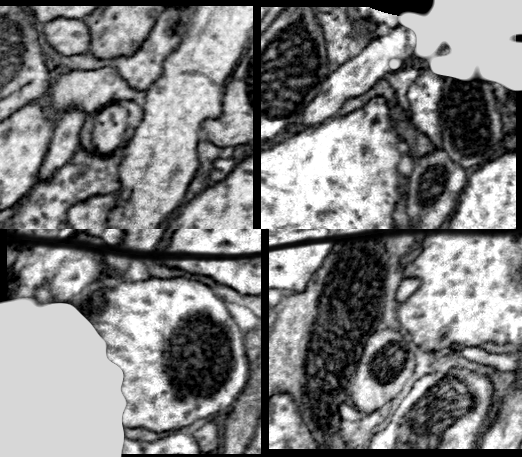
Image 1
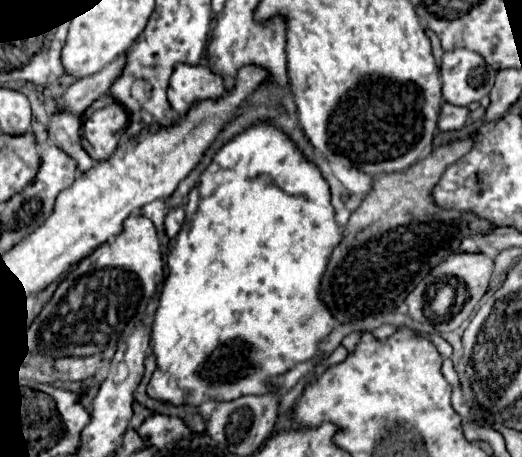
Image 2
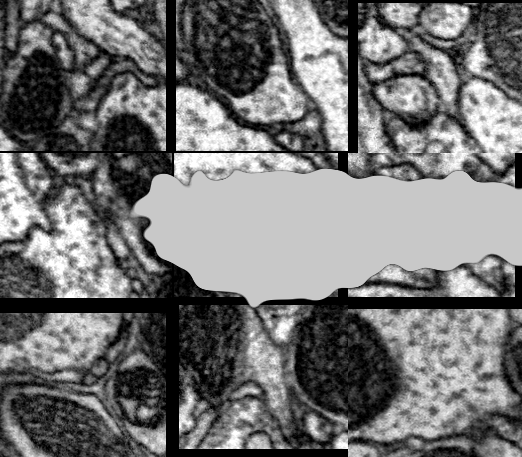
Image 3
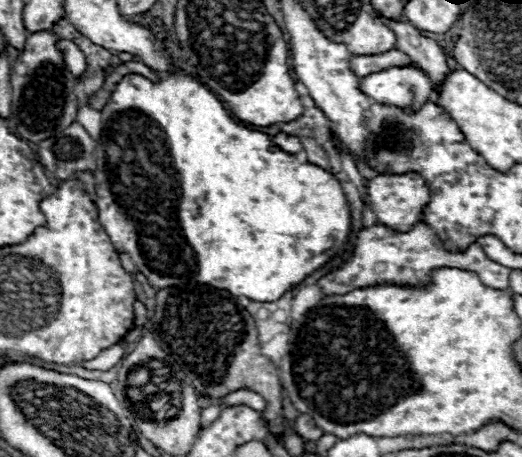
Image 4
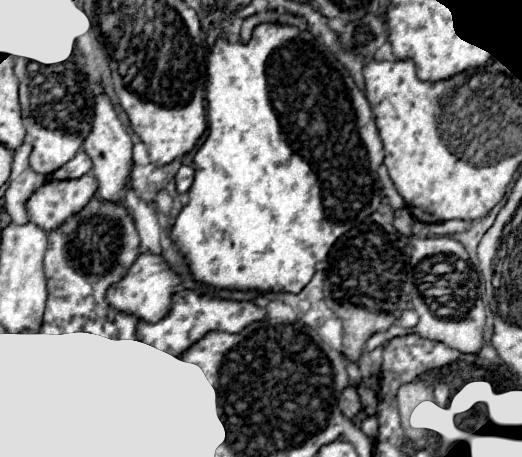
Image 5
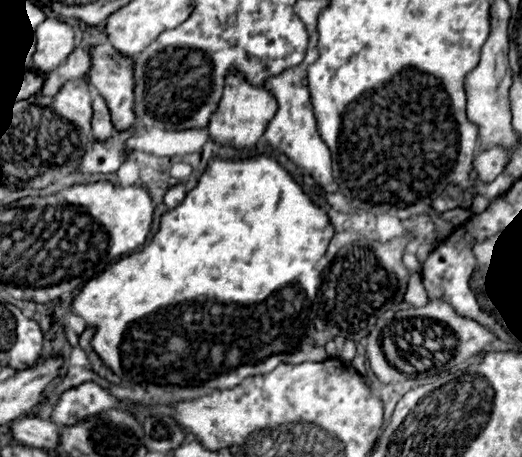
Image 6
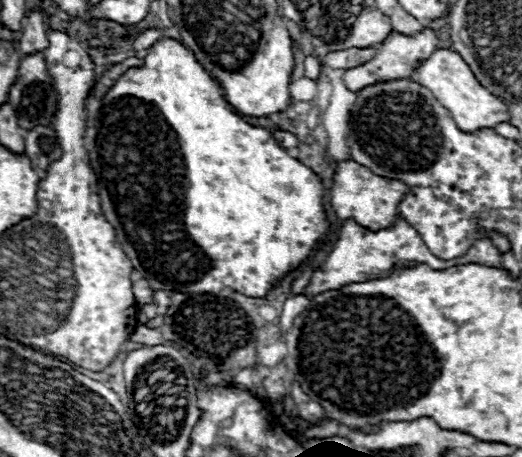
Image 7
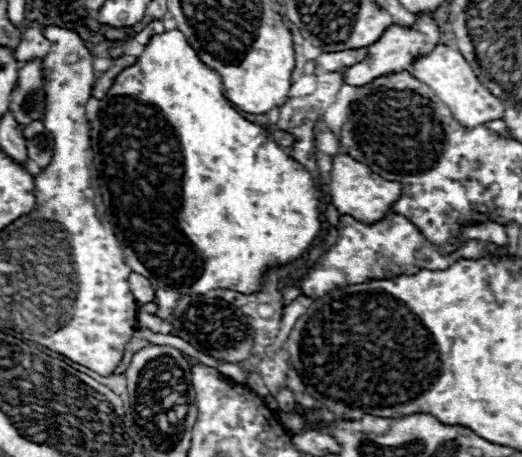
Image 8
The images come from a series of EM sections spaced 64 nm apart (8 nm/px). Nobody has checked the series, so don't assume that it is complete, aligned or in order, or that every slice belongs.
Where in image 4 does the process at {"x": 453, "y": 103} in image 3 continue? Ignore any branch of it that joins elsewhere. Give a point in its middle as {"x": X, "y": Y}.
{"x": 425, "y": 53}

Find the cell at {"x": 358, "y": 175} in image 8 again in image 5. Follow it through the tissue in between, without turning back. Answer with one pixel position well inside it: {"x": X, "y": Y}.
{"x": 145, "y": 291}

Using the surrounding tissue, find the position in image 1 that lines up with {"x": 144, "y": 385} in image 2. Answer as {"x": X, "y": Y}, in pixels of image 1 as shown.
{"x": 374, "y": 91}

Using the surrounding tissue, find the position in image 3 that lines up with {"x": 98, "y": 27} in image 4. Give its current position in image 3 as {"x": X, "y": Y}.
{"x": 89, "y": 25}

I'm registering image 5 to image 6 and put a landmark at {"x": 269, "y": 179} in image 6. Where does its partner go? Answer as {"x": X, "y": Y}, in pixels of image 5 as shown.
{"x": 224, "y": 264}

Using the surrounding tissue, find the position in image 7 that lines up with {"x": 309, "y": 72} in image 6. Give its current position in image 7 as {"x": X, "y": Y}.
{"x": 421, "y": 263}

